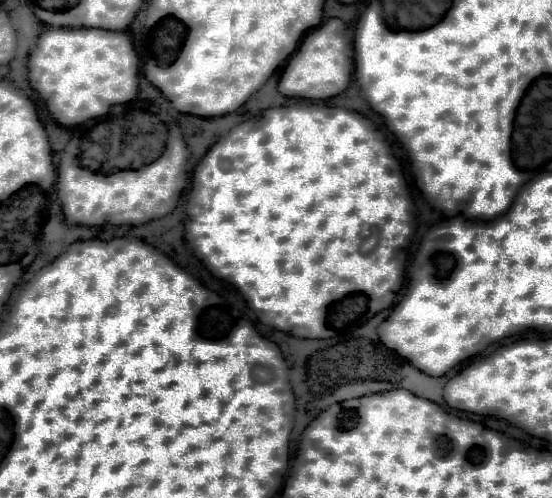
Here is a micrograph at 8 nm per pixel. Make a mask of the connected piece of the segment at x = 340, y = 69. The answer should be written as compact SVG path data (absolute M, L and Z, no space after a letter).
M330 18L315 27L300 44L297 53L287 63L281 79L279 93L295 99L329 99L343 93L349 87L353 73L353 45L351 37L345 35L345 25L338 18Z

